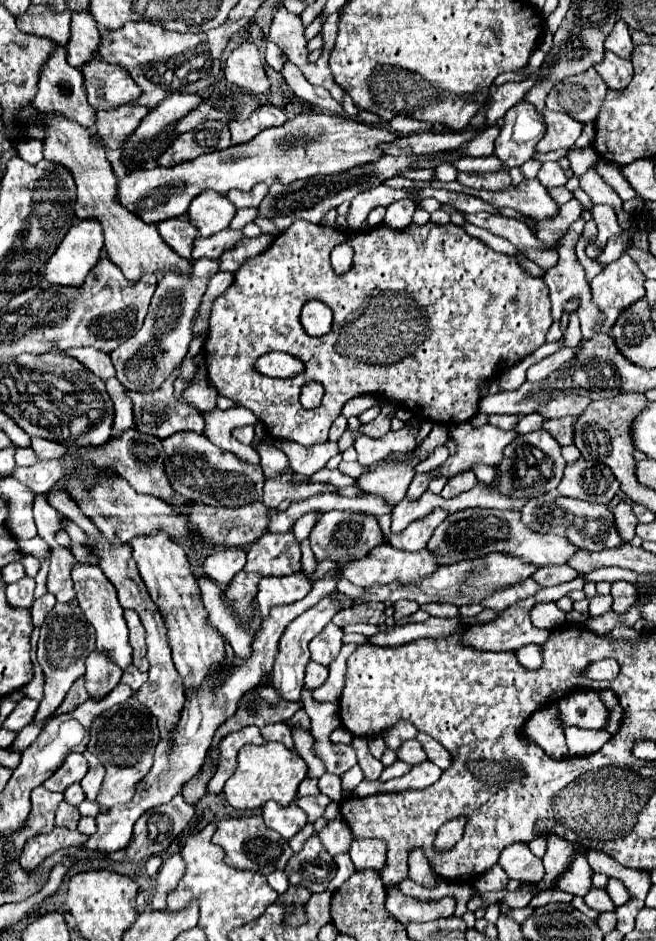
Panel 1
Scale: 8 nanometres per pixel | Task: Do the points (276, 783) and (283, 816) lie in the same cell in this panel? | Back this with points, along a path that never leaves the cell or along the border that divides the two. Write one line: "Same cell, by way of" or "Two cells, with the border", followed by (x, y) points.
Two cells, with the border (262, 807), (265, 803), (267, 803), (267, 801), (272, 800), (279, 803), (279, 805), (284, 806), (289, 806), (292, 802), (296, 802)

